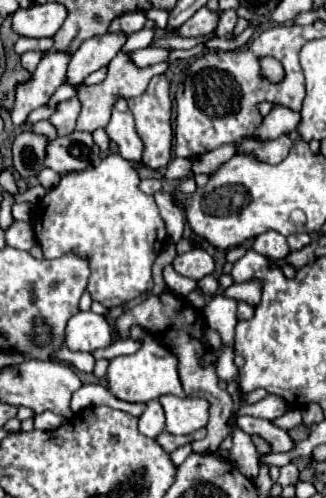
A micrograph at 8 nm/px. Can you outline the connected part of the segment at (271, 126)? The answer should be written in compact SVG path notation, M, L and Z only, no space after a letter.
M275 104L267 116L263 116L261 128L253 132L255 140L275 140L283 134L289 134L297 128L301 122L301 114L293 112L291 108L285 108L283 104Z

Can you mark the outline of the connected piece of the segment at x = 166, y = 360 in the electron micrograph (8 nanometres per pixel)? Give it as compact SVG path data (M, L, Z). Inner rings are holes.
M145 336L141 348L131 356L117 356L109 362L107 368L107 388L111 394L125 402L149 402L153 398L159 398L163 394L173 396L185 396L179 372L177 372L177 360L175 356L163 348L153 336Z

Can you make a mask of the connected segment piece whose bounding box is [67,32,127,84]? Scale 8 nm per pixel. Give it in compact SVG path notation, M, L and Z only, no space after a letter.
M107 32L103 36L93 36L85 40L69 62L67 82L79 84L91 72L107 66L109 60L113 60L113 56L123 48L125 40L127 36L123 32Z

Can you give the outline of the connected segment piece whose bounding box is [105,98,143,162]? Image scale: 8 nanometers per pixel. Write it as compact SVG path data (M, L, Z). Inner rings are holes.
M117 98L113 104L113 114L109 124L105 126L105 132L113 142L119 146L119 154L129 162L139 162L143 156L143 142L135 132L133 114L127 108L125 98Z

